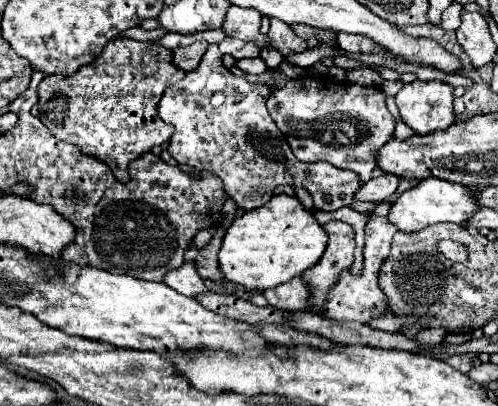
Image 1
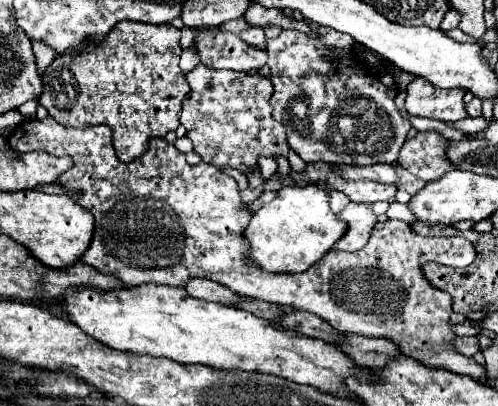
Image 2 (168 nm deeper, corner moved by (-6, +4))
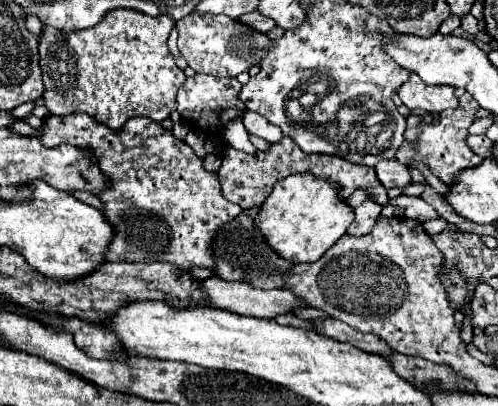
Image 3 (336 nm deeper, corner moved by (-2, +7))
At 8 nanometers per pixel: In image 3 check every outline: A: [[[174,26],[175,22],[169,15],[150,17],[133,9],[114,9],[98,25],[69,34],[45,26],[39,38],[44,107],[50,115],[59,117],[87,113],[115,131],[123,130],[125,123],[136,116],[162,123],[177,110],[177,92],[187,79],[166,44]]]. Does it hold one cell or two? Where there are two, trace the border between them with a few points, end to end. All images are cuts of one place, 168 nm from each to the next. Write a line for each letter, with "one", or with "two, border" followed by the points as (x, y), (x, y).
A: one

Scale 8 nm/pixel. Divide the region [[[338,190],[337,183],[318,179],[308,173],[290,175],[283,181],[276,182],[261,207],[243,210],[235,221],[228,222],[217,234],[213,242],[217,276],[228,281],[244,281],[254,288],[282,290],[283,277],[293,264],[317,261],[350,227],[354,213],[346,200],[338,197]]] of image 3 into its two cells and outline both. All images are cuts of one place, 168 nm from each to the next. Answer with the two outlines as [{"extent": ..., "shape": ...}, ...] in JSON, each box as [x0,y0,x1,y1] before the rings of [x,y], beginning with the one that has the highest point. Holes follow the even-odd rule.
[{"extent":[255,173,354,264],"shape":[[[304,173],[276,182],[259,207],[255,227],[268,247],[292,264],[312,263],[346,234],[354,219],[352,208],[338,197],[339,185]]]},{"extent":[213,207,293,290],"shape":[[[258,207],[243,210],[235,221],[228,222],[217,234],[213,242],[216,274],[224,280],[244,281],[254,288],[282,290],[284,288],[283,277],[293,264],[279,257],[279,254],[272,251],[261,237],[260,231],[255,227],[258,213]]]}]

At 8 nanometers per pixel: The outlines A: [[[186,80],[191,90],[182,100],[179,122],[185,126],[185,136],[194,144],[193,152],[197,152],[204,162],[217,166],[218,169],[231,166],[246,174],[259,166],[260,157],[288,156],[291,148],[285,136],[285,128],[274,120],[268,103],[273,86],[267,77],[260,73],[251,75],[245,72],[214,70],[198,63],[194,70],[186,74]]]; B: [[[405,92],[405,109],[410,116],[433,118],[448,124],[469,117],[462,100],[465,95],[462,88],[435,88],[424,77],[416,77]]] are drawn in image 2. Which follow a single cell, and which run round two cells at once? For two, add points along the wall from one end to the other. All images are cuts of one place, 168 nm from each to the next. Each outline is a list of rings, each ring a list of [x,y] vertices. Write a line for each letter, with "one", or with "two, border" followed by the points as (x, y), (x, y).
A: one
B: one

